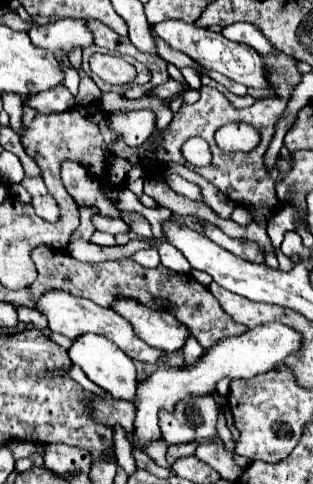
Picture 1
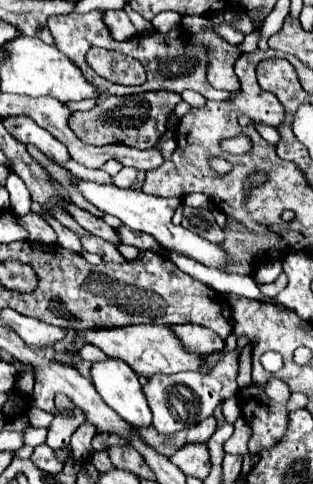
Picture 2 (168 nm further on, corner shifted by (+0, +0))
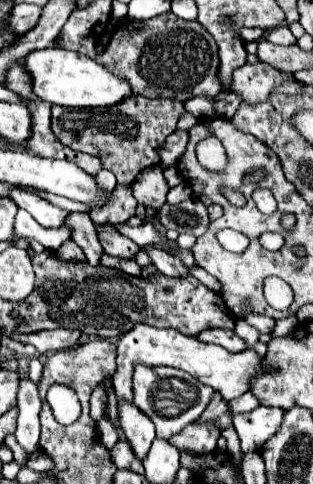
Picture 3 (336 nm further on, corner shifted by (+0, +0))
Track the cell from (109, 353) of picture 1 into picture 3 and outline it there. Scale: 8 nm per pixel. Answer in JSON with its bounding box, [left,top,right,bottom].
[117,399,155,459]

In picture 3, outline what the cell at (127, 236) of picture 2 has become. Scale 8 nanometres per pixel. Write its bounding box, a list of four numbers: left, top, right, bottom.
[145,245,189,277]

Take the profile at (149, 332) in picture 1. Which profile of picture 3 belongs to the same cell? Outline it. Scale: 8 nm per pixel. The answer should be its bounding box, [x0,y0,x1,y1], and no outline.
[197,331,245,353]

